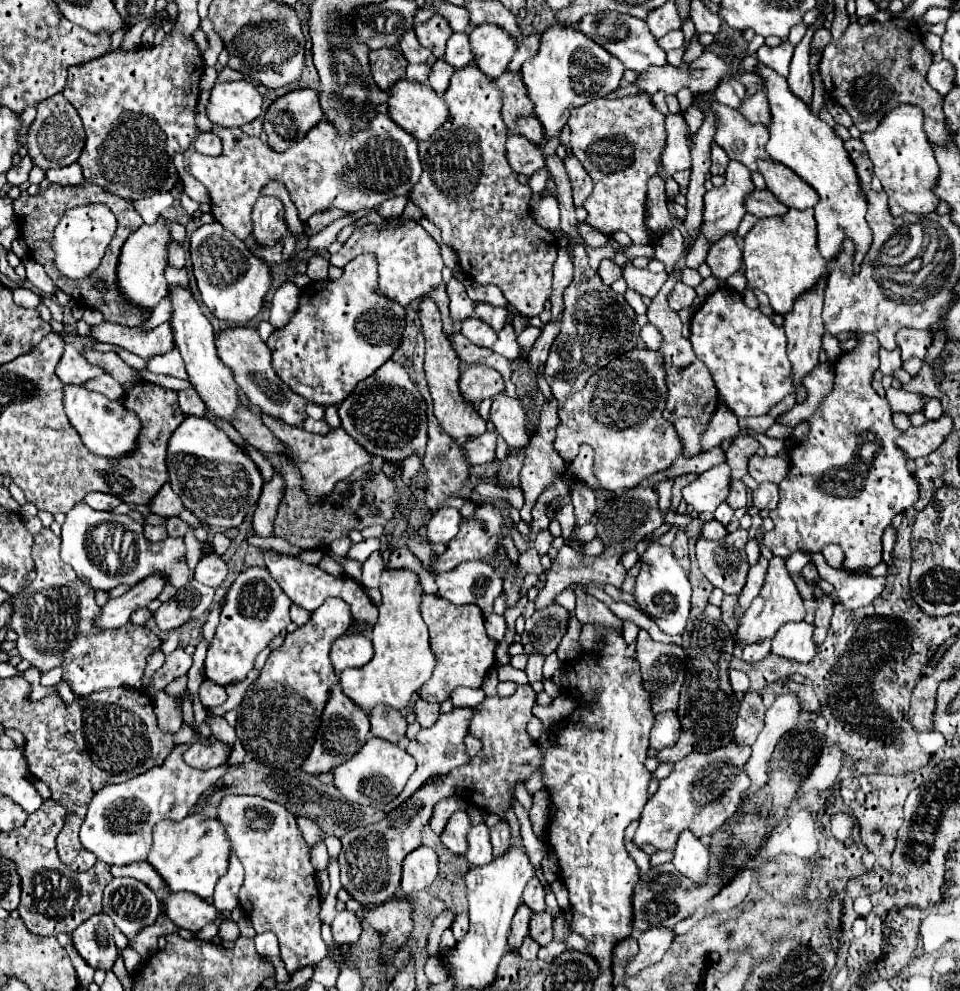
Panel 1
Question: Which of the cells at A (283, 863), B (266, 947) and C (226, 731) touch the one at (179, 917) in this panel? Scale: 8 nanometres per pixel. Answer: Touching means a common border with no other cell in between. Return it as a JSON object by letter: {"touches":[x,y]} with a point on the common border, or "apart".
{"A":"apart","B":"apart","C":"apart"}

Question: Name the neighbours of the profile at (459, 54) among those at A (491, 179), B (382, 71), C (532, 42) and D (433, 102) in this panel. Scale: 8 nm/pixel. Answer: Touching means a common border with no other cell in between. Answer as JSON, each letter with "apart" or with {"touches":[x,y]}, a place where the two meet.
{"A":{"touches":[464,66]},"B":"apart","C":"apart","D":"apart"}

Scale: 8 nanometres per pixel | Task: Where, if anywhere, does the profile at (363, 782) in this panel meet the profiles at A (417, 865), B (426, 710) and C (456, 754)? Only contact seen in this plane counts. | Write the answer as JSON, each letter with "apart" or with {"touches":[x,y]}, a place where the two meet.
{"A":"apart","B":"apart","C":{"touches":[413,758]}}

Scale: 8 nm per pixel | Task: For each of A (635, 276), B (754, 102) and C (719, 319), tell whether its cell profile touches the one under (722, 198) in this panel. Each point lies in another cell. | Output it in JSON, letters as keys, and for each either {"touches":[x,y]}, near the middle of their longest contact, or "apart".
{"A":"apart","B":"apart","C":"apart"}

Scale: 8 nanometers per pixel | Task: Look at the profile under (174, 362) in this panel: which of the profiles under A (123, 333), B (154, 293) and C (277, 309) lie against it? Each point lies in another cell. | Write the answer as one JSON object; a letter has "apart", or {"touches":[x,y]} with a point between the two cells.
{"A":{"touches":[161,353]},"B":"apart","C":"apart"}

